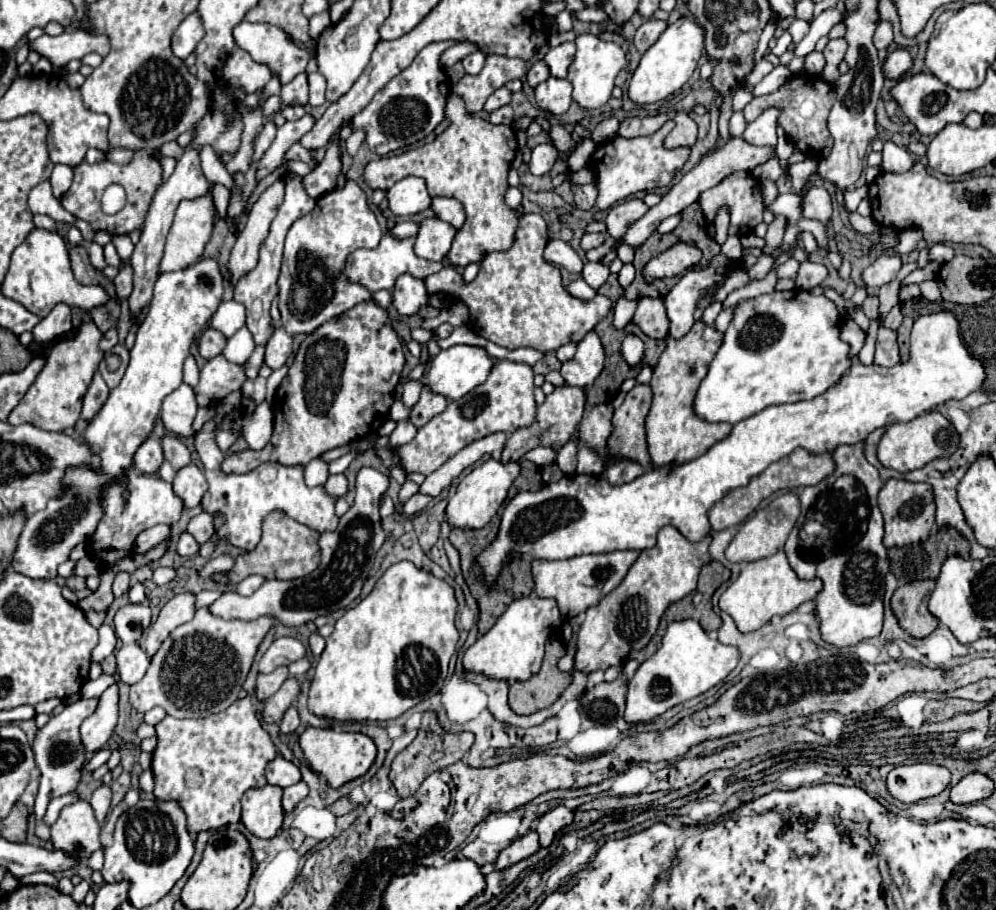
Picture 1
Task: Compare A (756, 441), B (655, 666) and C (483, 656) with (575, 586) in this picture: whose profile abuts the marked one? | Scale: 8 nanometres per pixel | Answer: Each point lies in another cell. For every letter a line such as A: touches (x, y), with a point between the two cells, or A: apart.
A: touches (585, 554)
B: apart
C: touches (556, 603)

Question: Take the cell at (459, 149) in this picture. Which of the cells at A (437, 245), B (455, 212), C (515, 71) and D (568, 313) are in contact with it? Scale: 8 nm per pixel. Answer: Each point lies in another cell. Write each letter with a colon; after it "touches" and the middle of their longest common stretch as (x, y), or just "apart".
A: touches (451, 245)
B: touches (459, 202)
C: touches (463, 102)
D: touches (509, 247)

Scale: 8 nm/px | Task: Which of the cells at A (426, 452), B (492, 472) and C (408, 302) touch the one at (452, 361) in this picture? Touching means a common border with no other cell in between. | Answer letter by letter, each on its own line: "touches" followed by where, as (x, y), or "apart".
A: touches (475, 386)
B: apart
C: apart

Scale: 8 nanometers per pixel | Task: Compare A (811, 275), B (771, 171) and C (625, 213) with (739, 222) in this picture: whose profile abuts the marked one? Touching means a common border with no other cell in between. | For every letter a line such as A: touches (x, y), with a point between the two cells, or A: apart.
A: apart
B: touches (755, 177)
C: apart

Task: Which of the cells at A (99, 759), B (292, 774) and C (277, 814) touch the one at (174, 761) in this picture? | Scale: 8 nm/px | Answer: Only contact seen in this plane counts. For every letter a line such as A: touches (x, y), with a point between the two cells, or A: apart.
A: apart
B: touches (266, 766)
C: touches (243, 795)

